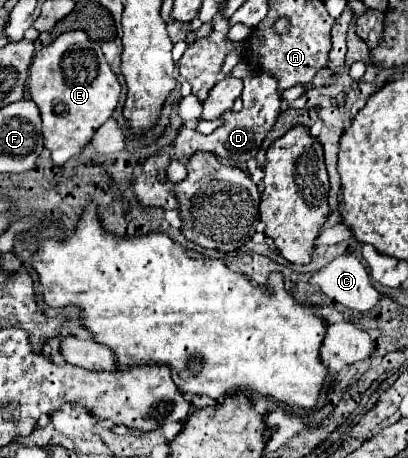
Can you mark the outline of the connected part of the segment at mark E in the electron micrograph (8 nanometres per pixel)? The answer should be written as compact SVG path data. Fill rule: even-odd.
M71 30L43 46L29 66L29 92L43 120L45 148L51 150L51 160L63 166L69 158L81 154L93 134L113 114L119 102L119 80L111 72L101 46L85 32Z

